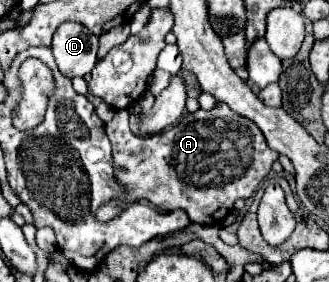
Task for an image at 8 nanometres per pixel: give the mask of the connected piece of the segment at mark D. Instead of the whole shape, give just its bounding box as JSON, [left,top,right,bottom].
[52,22,98,76]

